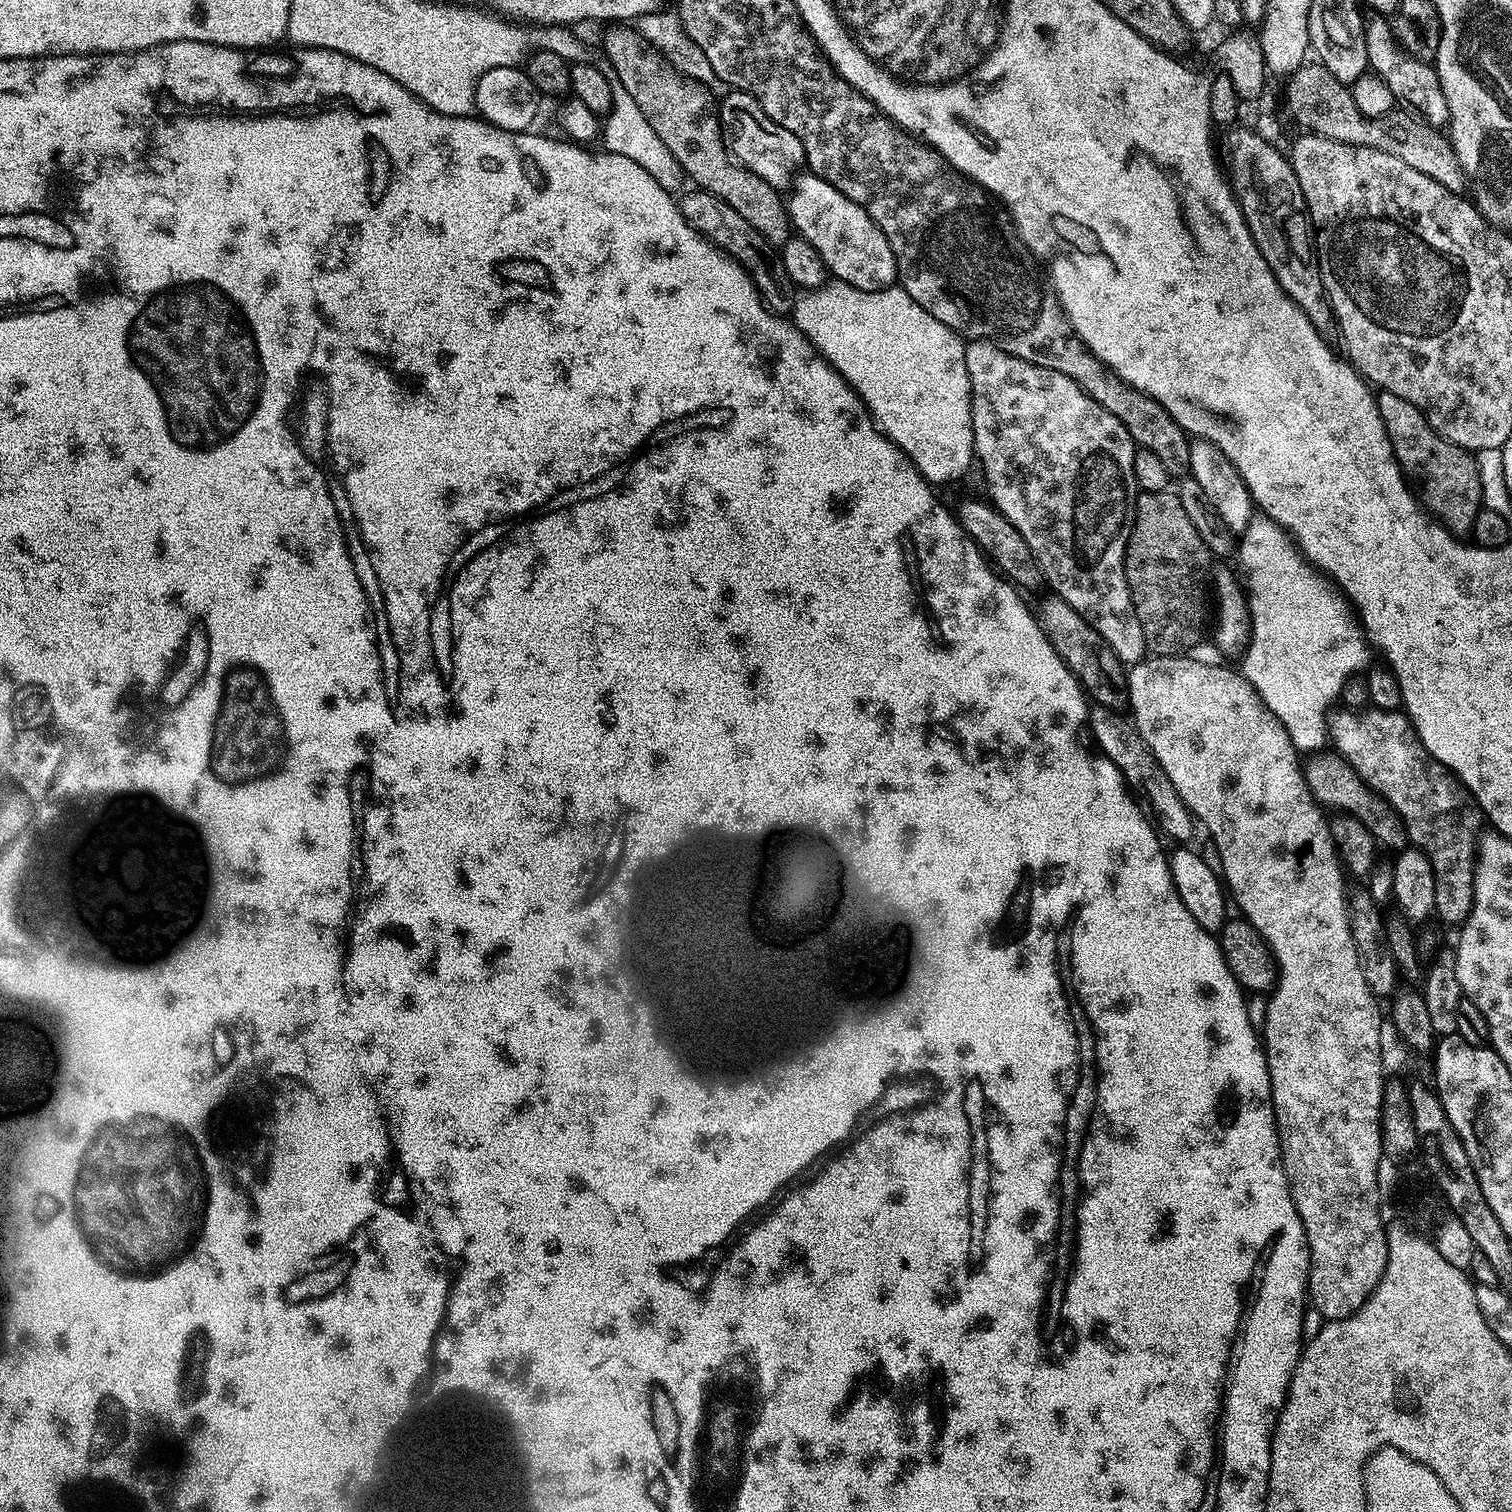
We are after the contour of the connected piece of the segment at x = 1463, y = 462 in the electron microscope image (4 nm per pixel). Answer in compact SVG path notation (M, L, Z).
M1381 391L1376 396L1376 405L1382 414L1382 422L1386 426L1386 434L1392 443L1396 461L1400 463L1409 481L1415 484L1416 480L1415 487L1428 510L1453 533L1471 533L1474 518L1482 507L1480 472L1472 461L1475 459L1455 442L1443 440L1428 424L1428 419L1413 404L1406 402L1406 398Z

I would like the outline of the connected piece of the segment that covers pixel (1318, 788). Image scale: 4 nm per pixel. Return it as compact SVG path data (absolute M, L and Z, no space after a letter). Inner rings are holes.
M1322 750L1307 760L1308 764L1306 762L1302 768L1304 781L1317 804L1325 809L1333 808L1333 813L1352 816L1353 819L1362 822L1362 826L1370 830L1370 834L1381 849L1403 850L1409 847L1408 835L1399 814L1374 789L1368 787L1366 781L1353 770L1350 762L1346 762L1339 752Z

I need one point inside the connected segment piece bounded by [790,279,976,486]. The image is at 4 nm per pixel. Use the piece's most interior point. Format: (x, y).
(909, 369)

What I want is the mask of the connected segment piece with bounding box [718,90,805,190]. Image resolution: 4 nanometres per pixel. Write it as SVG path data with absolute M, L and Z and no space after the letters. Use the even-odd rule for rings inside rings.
M729 91L718 104L720 126L725 141L730 142L730 152L743 167L748 168L758 178L770 182L778 190L784 190L794 179L792 168L805 163L802 142L790 130L778 126L766 110L748 92Z

